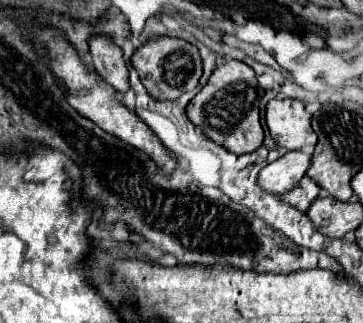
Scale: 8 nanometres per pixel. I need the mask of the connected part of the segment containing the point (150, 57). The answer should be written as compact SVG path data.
M157 36L157 38L147 40L143 46L139 46L133 52L131 64L139 72L139 78L145 84L147 92L157 100L179 98L181 94L193 90L199 84L199 78L203 74L203 64L201 64L197 46L181 38L171 38L171 36Z

